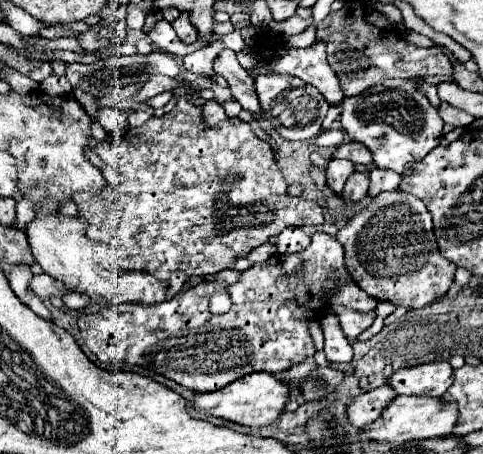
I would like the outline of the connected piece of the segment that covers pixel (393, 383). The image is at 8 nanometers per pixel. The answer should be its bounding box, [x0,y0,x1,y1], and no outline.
[388,361,452,397]

